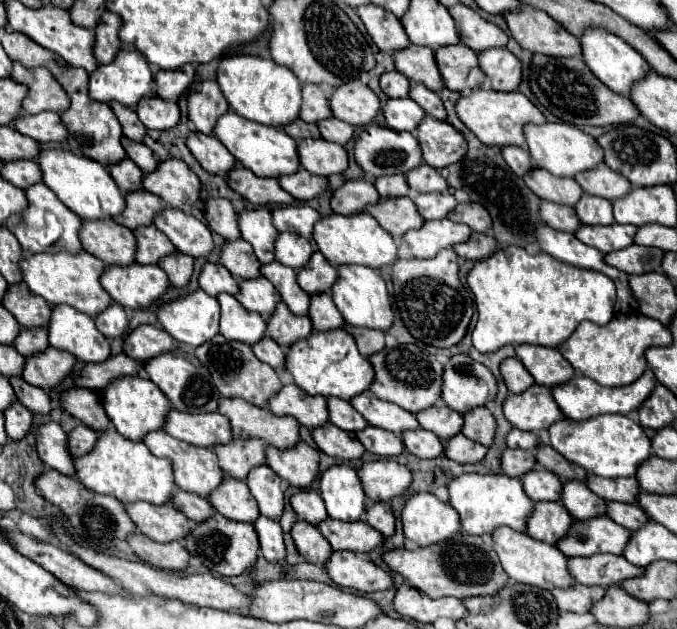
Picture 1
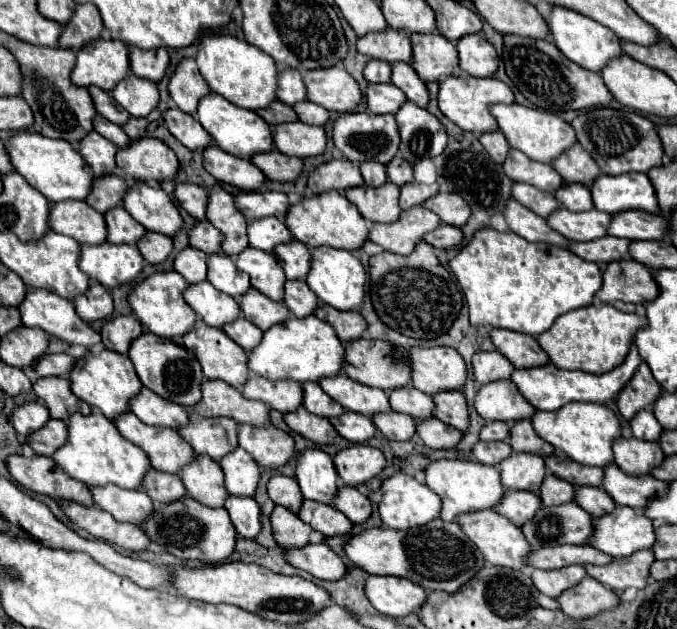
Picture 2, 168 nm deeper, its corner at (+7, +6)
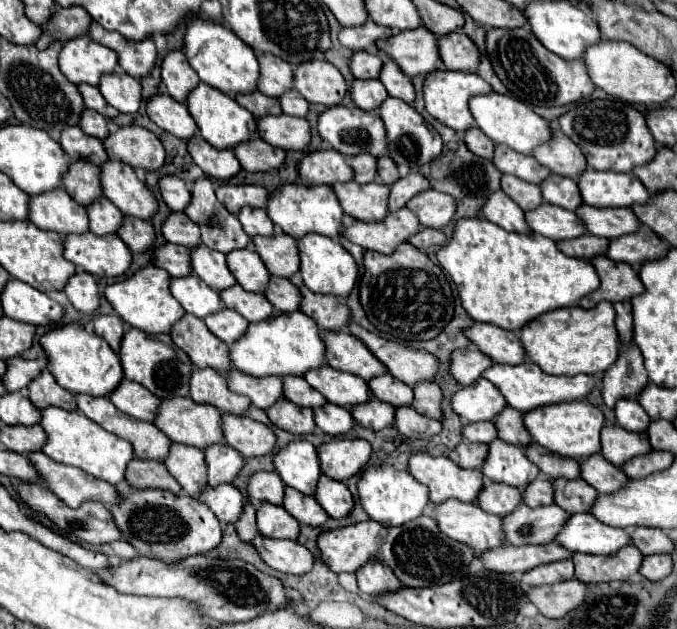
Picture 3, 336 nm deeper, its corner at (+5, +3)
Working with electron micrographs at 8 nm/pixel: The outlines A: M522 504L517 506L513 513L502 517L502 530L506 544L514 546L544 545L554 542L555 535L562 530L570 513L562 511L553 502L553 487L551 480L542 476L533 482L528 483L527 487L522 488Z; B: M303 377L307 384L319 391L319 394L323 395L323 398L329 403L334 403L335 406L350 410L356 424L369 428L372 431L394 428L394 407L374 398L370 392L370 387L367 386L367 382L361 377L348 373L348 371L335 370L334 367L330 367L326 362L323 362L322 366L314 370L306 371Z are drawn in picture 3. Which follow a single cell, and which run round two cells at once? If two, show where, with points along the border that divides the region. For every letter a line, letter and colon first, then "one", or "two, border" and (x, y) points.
A: two, border (522, 504), (524, 503), (531, 507), (553, 504)
B: two, border (372, 396), (368, 401), (354, 405), (350, 410)

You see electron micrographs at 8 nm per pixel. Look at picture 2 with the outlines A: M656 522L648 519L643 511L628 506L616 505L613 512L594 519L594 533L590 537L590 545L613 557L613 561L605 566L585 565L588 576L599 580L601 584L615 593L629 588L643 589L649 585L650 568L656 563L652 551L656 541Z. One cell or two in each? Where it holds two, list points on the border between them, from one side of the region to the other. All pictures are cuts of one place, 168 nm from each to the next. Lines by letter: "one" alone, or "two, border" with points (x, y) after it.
A: two, border (651, 549), (640, 549), (630, 555), (613, 558)

